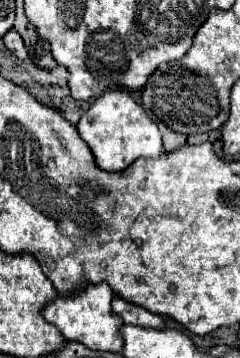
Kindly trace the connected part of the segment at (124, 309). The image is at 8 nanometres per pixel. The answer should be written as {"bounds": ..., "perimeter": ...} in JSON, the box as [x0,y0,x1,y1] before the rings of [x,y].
{"bounds":[111,295,165,329],"perimeter":[[[119,295],[113,297],[111,305],[113,305],[113,311],[123,319],[123,323],[139,325],[139,327],[155,327],[155,329],[165,327],[165,321],[161,315],[149,313],[147,309],[143,309],[139,305],[131,305],[129,301],[123,301]]]}

